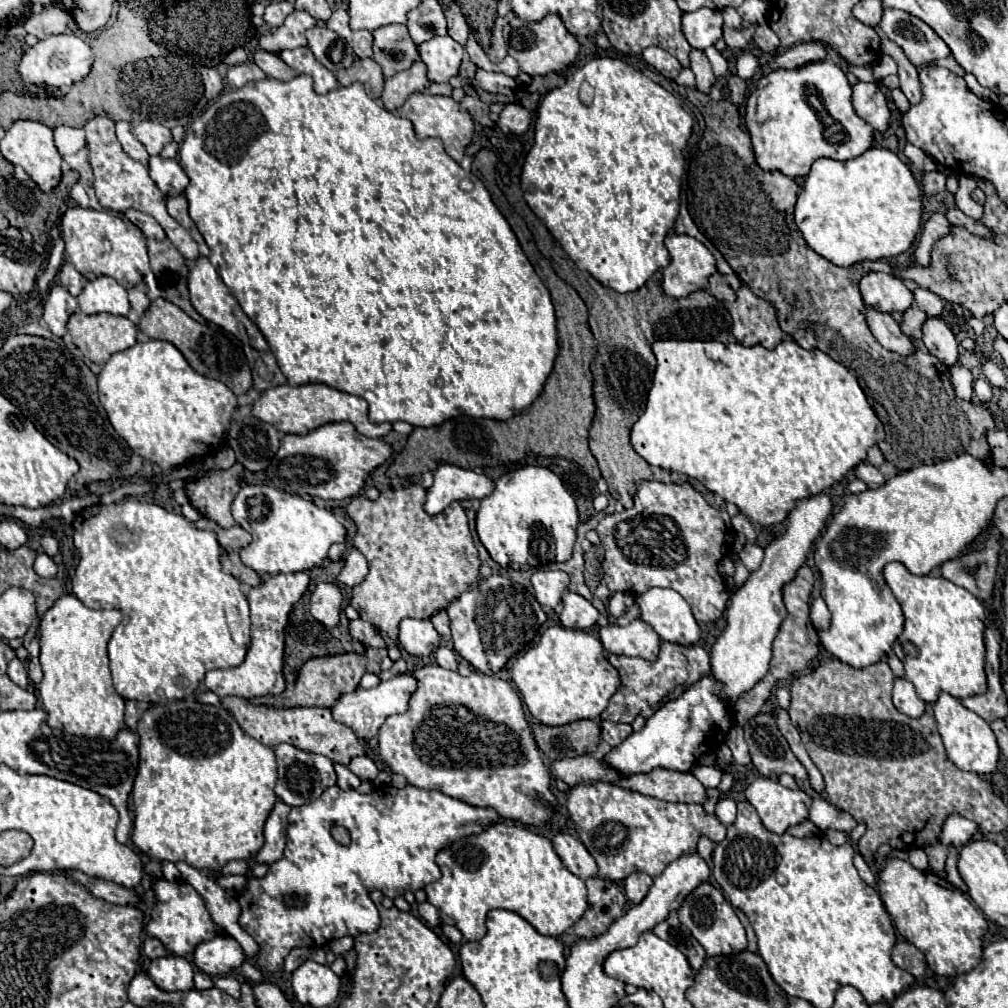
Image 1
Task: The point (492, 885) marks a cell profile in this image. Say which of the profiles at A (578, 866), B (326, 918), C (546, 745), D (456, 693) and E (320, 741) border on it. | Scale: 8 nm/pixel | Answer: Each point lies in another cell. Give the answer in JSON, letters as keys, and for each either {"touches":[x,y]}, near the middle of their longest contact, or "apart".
{"A":{"touches":[562,862]},"B":{"touches":[451,845]},"C":"apart","D":{"touches":[513,820]},"E":"apart"}

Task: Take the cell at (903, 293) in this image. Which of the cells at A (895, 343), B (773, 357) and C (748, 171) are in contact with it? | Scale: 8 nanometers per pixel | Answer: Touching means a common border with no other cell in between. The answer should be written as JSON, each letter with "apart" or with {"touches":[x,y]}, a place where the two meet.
{"A":{"touches":[877,310]},"B":"apart","C":{"touches":[860,290]}}

